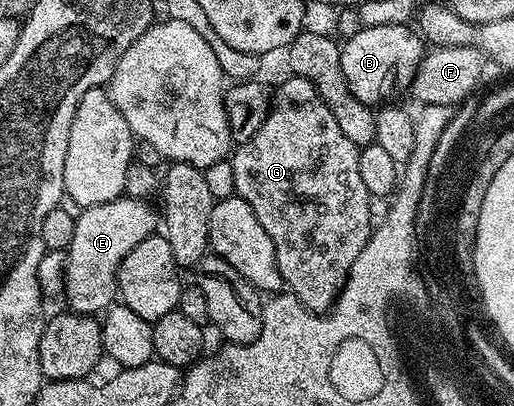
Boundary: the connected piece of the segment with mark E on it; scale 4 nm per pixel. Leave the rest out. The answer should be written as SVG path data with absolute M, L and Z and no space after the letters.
M122 197L103 205L86 207L80 212L81 215L76 216L75 233L67 248L63 292L63 300L70 312L96 316L114 306L118 298L117 270L123 257L127 257L139 241L158 230L159 215L153 212L151 204L144 199Z

